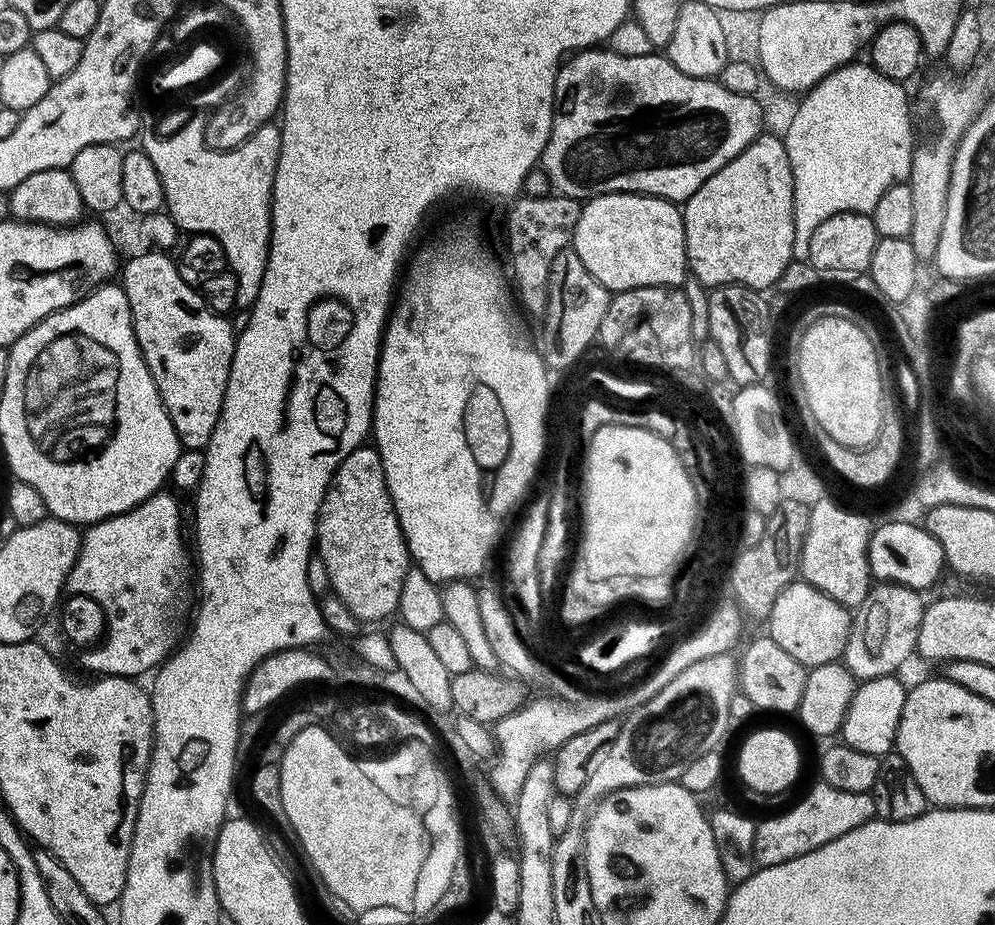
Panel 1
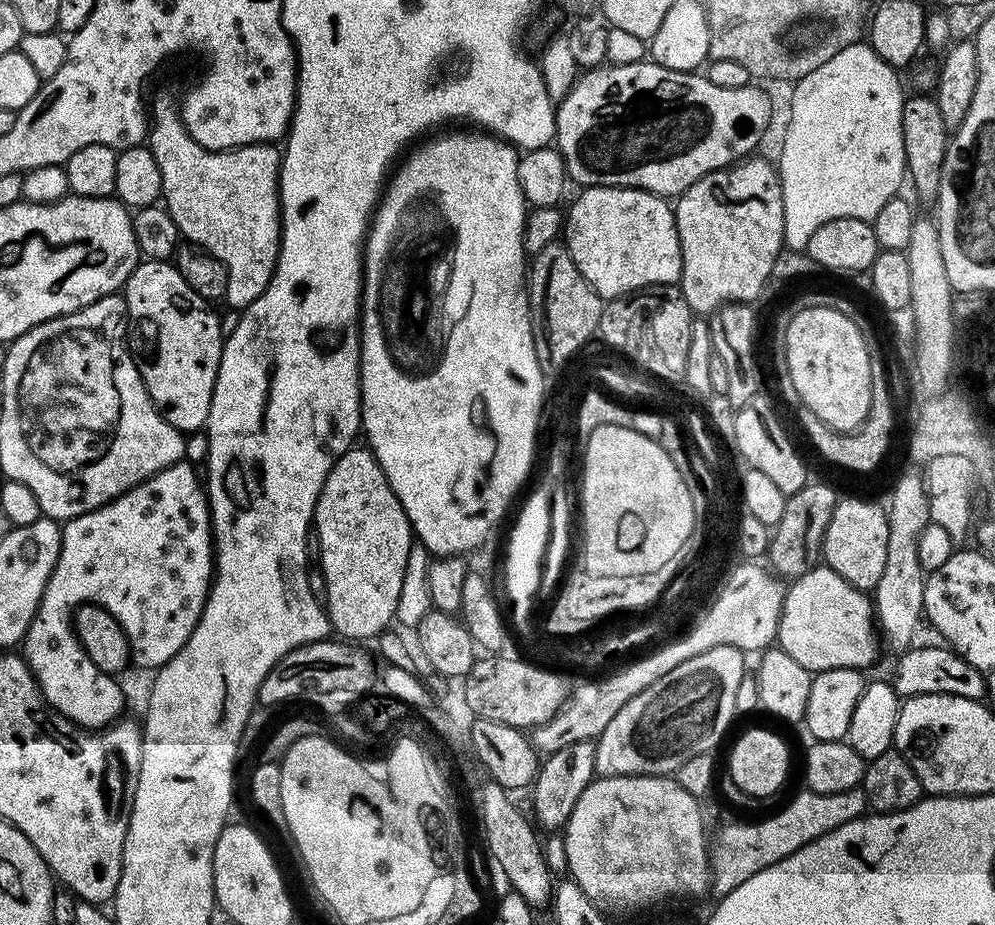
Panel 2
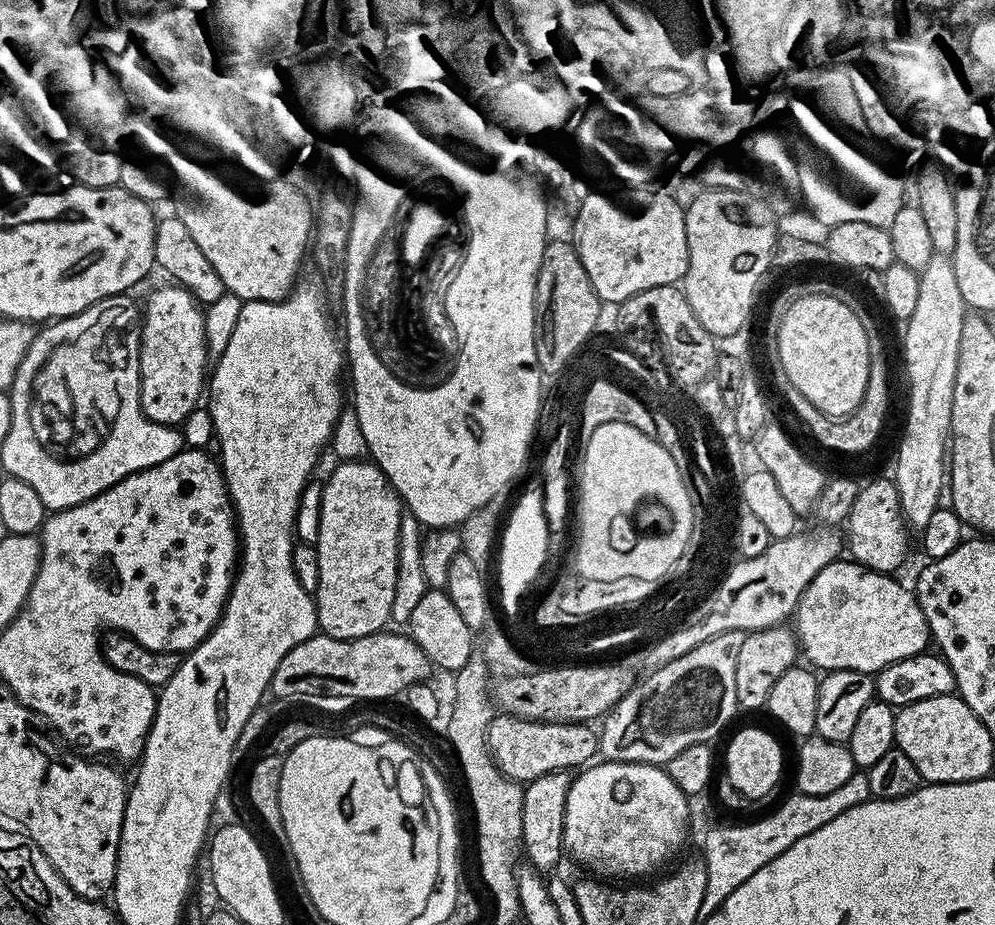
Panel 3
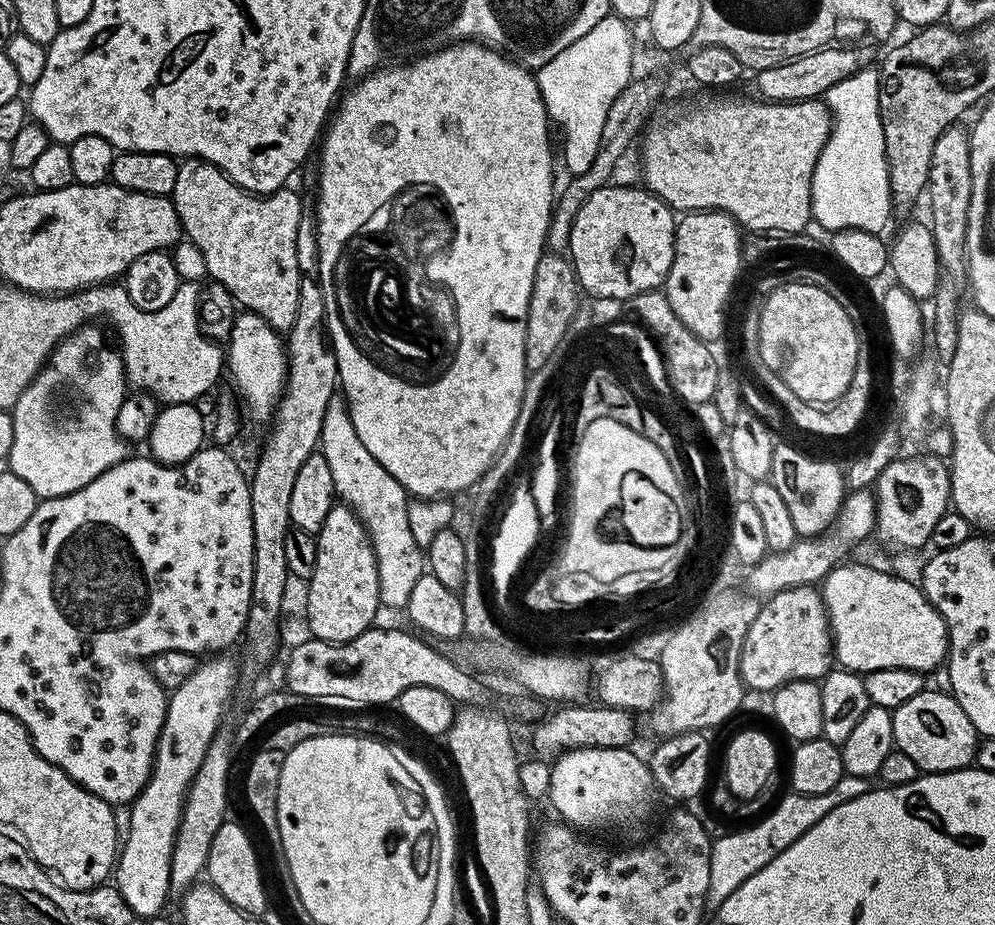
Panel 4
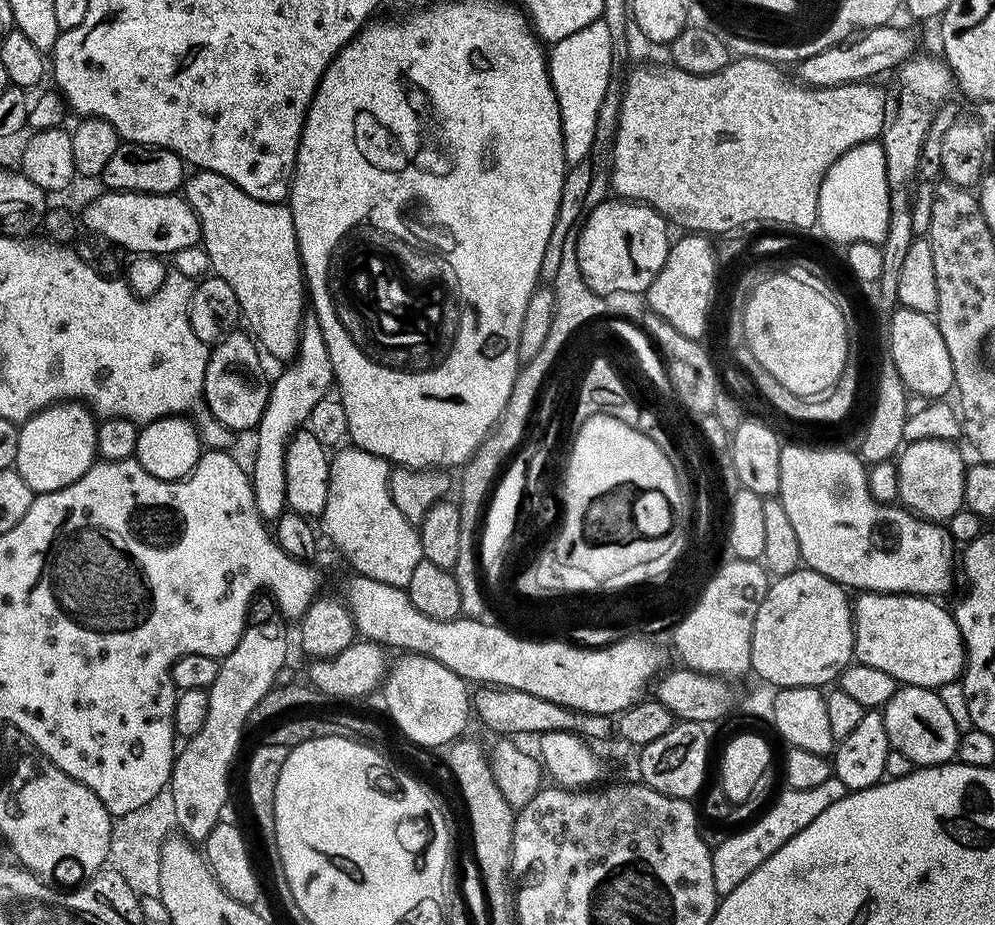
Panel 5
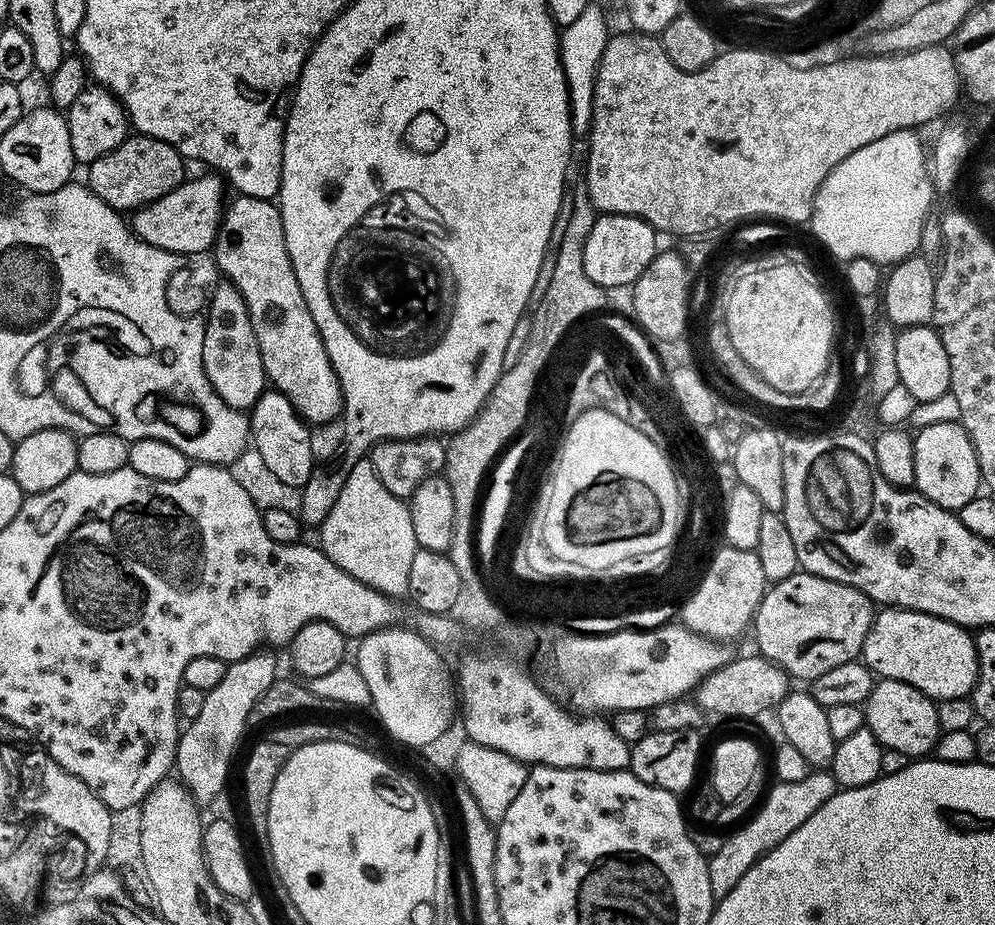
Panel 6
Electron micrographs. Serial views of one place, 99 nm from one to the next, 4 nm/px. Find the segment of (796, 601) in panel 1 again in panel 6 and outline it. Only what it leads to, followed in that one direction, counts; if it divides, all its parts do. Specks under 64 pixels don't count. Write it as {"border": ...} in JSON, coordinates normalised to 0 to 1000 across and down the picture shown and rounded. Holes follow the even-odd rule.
{"border":[[[888,655],[877,665],[876,679],[870,685],[870,694],[866,702],[866,714],[881,732],[911,737],[942,759],[965,757],[968,752],[969,756],[976,754],[977,744],[983,733],[983,711],[978,684],[954,670],[920,662],[914,657]]]}

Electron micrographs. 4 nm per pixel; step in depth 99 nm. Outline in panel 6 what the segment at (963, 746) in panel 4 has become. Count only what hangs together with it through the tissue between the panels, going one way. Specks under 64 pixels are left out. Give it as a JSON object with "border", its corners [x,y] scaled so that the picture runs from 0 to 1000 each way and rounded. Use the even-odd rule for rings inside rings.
{"border":[[[881,734],[866,762],[868,782],[888,810],[903,811],[914,819],[929,819],[945,798],[945,770],[942,758],[919,742],[902,735]]]}

